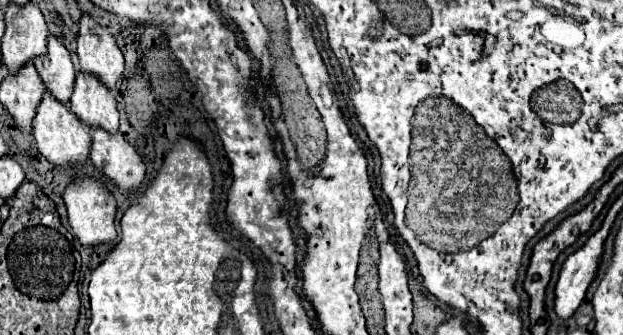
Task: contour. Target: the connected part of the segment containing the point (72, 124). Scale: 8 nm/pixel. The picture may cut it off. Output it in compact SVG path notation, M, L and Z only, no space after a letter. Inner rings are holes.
M50 92L42 94L42 100L38 104L32 128L34 128L34 138L36 138L36 144L38 144L38 152L44 158L48 158L54 166L74 168L78 164L82 166L88 160L90 142L92 142L90 140L90 132L92 132L90 126L84 124L78 116L74 116L74 112L64 102L54 98Z

